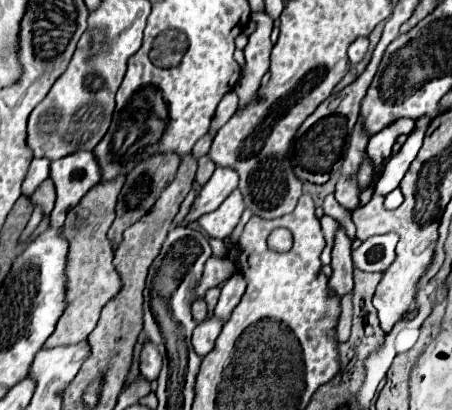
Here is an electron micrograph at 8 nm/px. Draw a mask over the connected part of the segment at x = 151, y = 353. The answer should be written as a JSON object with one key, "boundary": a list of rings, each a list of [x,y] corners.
{"boundary":[[[144,340],[142,342],[142,352],[138,356],[138,364],[140,364],[140,372],[146,380],[154,380],[158,378],[158,372],[160,372],[160,366],[162,366],[162,358],[160,358],[160,352],[156,350],[156,346],[150,342],[150,340]]]}

